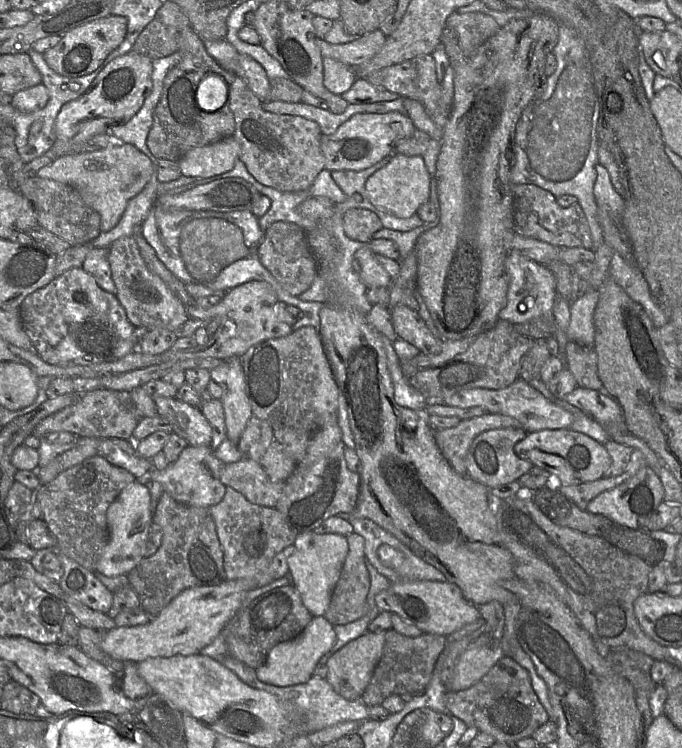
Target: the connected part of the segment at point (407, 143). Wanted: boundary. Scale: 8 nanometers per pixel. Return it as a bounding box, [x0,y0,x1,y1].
[395,129,441,177]

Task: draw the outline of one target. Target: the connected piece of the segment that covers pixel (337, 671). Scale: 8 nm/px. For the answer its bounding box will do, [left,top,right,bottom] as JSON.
[326,632,386,700]

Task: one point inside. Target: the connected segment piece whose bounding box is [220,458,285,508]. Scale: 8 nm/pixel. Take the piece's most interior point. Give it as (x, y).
(248, 477)

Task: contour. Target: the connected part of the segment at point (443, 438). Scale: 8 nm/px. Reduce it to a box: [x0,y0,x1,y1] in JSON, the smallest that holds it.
[434,413,522,476]

